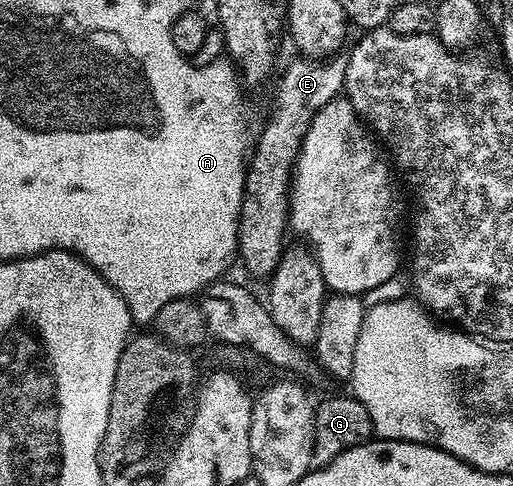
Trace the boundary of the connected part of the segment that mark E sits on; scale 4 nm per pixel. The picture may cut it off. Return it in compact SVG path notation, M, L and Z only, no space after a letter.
M295 57L279 79L271 116L268 117L263 132L254 140L253 150L249 155L239 214L237 255L255 277L265 279L273 275L283 255L283 237L289 233L291 214L291 176L295 173L299 150L305 141L305 133L309 133L309 125L315 114L344 90L346 72L347 60L343 57Z

